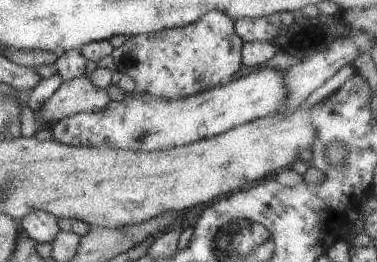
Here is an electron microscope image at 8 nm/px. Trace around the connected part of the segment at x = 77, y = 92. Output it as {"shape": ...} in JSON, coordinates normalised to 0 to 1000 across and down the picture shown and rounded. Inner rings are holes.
{"shape":[[[220,286],[167,309],[117,389],[106,424],[88,435],[98,485],[127,485],[164,450],[204,431],[273,420],[286,397],[281,344],[249,332],[249,321]]]}

